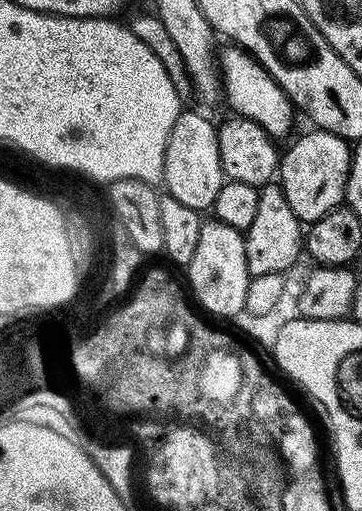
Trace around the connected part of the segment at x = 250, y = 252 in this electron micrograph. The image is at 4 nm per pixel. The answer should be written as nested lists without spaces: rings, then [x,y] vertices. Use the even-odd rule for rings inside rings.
[[[268,184],[259,187],[257,213],[253,224],[243,235],[245,240],[245,260],[247,271],[251,277],[268,275],[269,273],[283,274],[294,264],[305,250],[305,226],[299,217],[289,208],[289,200],[285,200],[283,187],[278,184]]]

